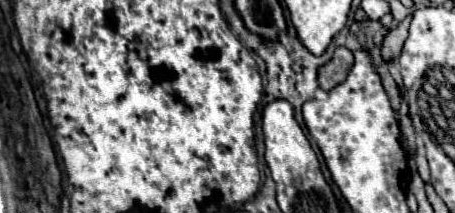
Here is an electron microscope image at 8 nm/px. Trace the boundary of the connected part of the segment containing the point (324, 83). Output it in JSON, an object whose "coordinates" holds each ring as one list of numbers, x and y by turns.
{"coordinates":[[336,47,332,61,328,65,324,65,322,71,320,71,320,75,318,75,320,87,324,91,334,89,338,83,342,83,346,79,346,75,350,73,352,65,354,65,352,51,346,49,346,47]]}

